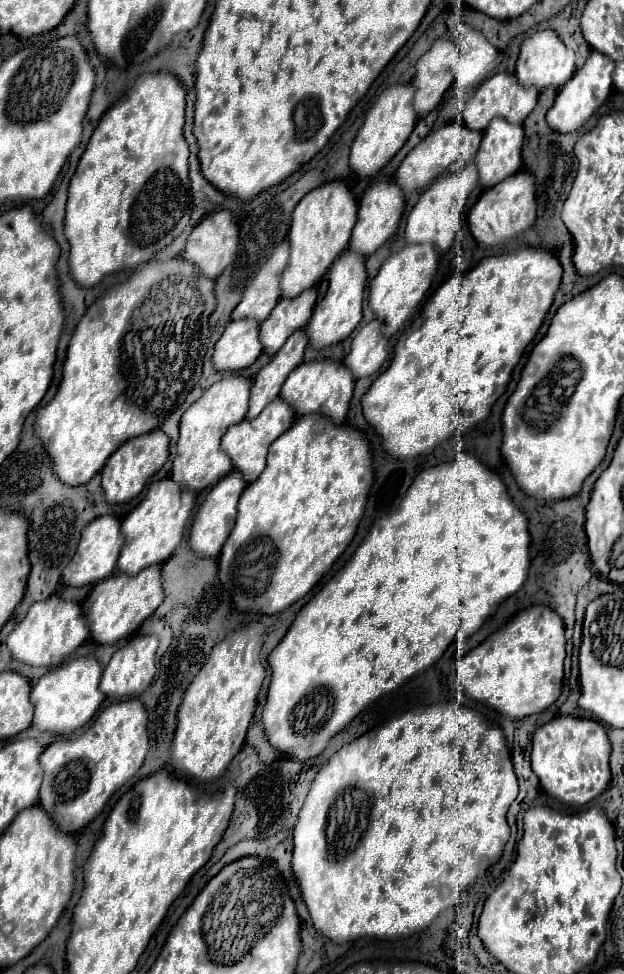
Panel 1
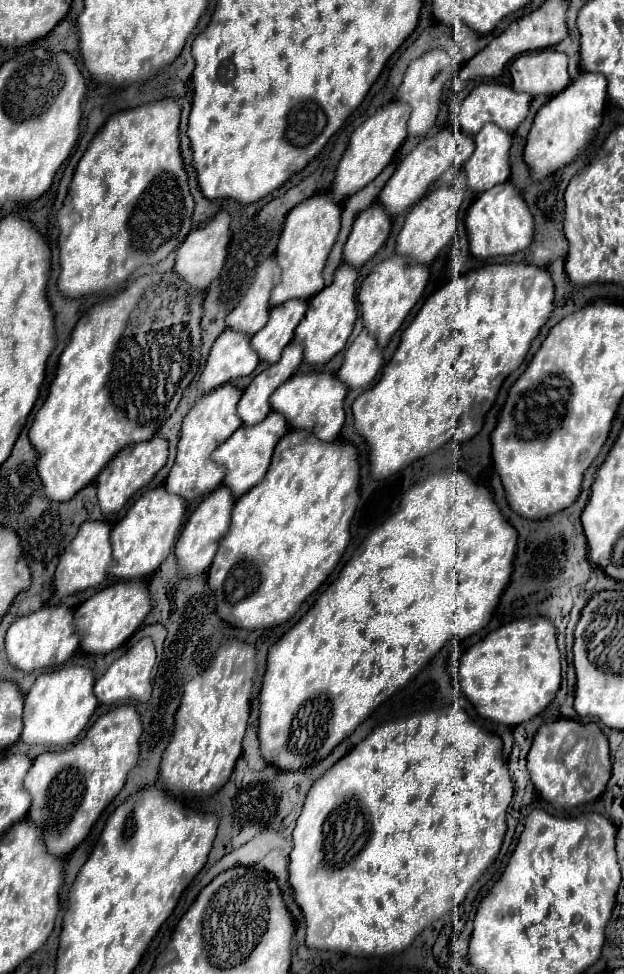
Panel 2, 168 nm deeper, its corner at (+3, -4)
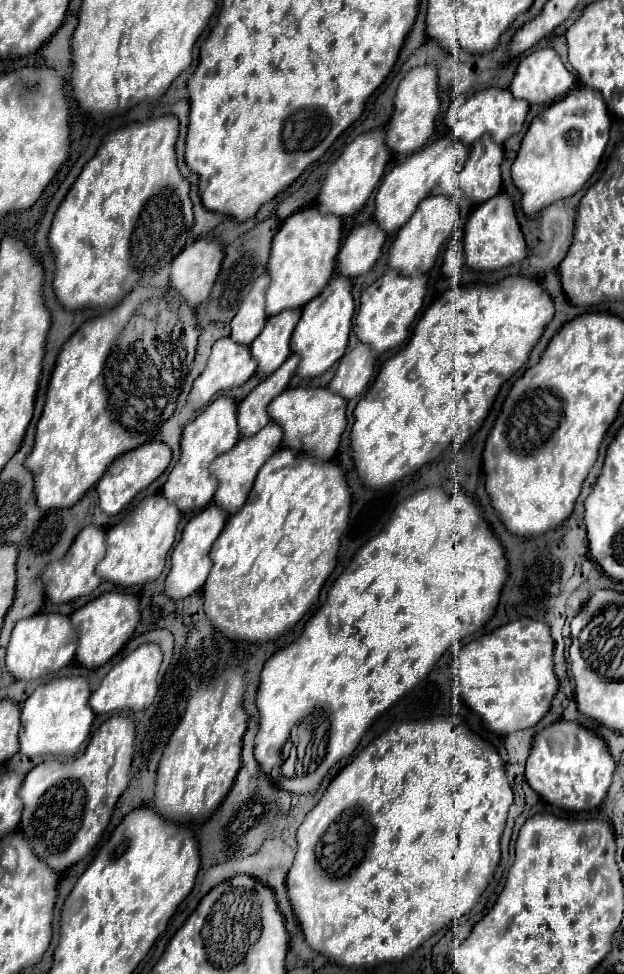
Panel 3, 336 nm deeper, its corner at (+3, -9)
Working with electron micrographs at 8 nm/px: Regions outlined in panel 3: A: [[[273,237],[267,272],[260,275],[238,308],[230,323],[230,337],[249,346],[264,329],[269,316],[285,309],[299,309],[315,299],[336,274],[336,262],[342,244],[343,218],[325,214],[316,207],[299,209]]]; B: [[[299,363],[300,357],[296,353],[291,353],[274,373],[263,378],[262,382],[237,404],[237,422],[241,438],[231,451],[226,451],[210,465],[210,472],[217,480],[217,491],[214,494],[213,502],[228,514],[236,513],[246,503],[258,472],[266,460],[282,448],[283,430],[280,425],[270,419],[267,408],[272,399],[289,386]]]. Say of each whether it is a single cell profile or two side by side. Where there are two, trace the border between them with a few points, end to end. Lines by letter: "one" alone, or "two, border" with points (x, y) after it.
A: two, border (267, 272), (270, 282), (264, 295), (264, 310), (268, 316)
B: two, border (270, 419), (256, 434), (241, 437)

